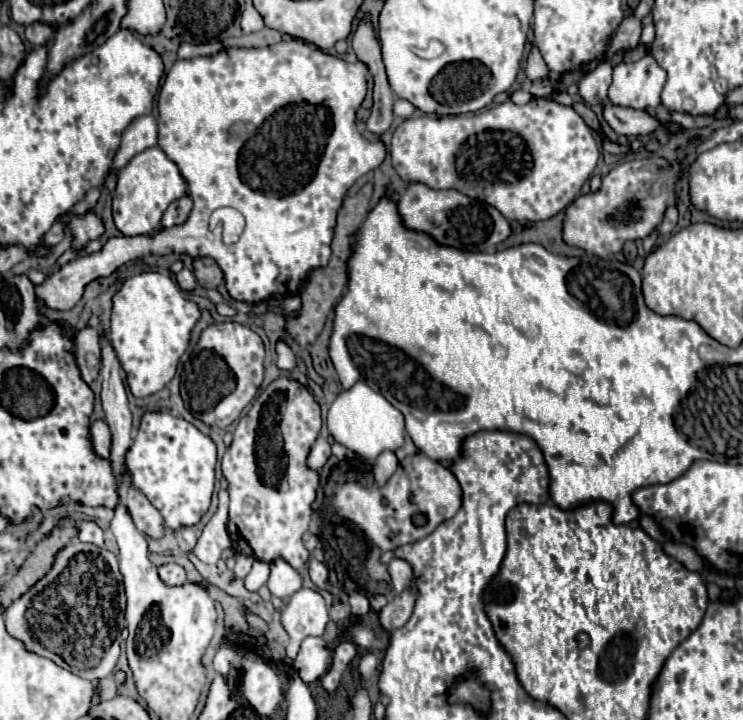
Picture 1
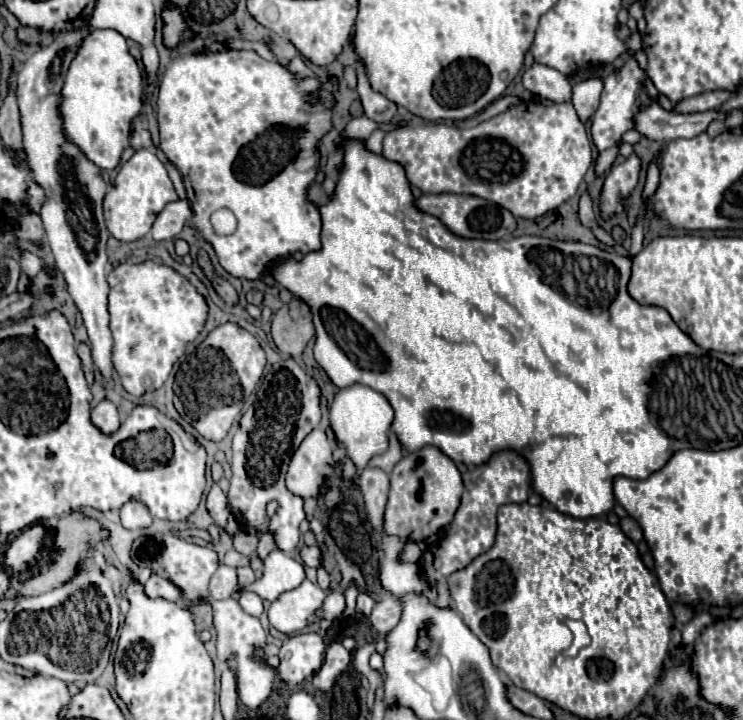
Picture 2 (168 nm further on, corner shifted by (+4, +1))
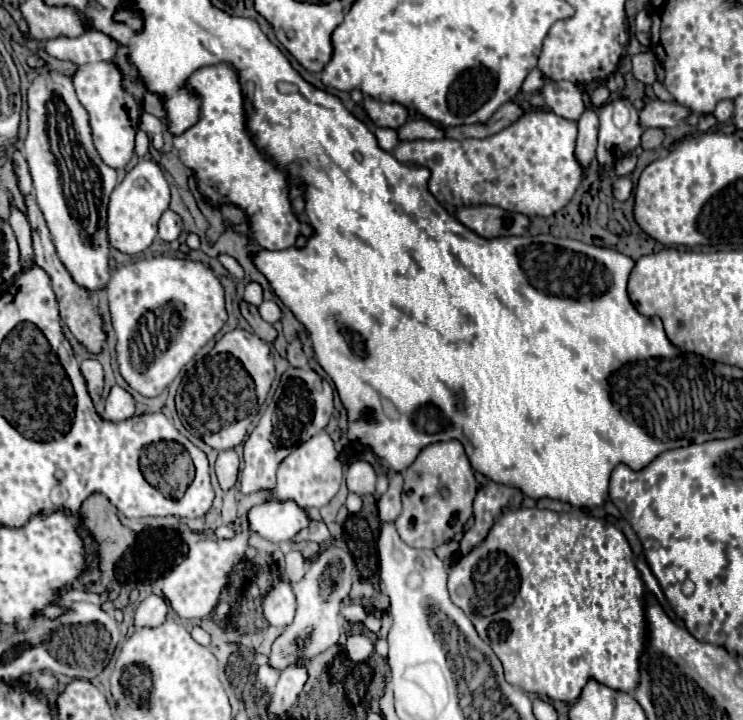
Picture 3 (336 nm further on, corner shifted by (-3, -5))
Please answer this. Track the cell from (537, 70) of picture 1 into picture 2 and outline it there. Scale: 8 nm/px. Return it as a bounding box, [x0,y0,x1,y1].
[523,64,573,102]

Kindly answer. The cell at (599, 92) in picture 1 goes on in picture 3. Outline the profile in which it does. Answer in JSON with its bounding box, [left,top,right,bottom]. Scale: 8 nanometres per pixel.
[576,108,598,168]

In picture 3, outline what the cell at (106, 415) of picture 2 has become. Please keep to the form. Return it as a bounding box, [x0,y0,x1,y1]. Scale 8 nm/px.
[102,386,134,422]

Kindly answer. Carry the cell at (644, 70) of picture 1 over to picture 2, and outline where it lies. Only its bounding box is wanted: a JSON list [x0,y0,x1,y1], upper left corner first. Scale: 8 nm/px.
[591,58,645,150]

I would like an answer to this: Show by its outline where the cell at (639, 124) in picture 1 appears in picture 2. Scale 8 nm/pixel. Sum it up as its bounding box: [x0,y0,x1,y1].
[635,102,725,142]

